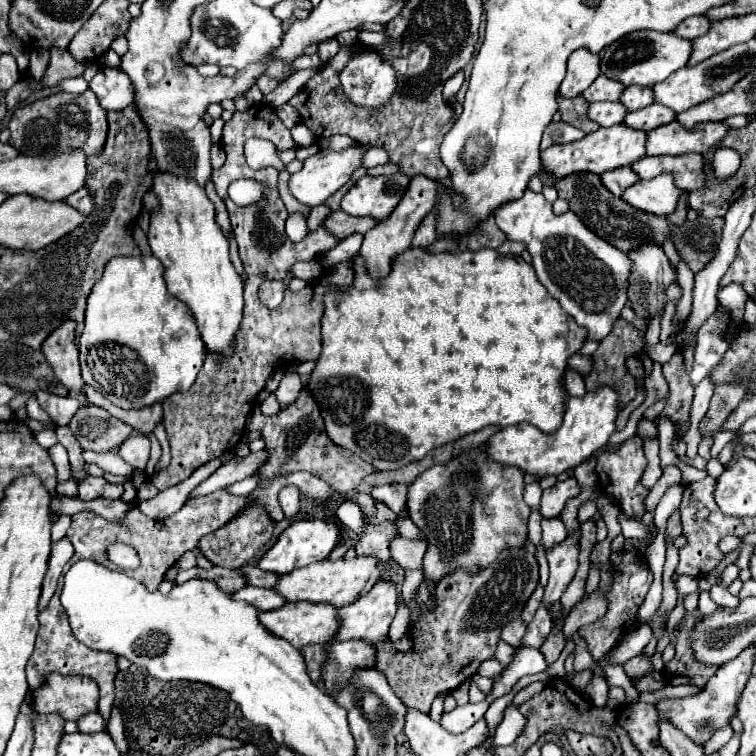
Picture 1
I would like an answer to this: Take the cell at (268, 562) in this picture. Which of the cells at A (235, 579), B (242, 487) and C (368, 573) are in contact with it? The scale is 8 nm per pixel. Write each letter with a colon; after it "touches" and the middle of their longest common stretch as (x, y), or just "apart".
A: apart
B: apart
C: touches (303, 566)

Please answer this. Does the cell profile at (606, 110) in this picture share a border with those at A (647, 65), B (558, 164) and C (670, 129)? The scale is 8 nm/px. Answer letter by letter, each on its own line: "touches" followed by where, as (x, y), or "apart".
A: apart
B: touches (611, 126)
C: apart

